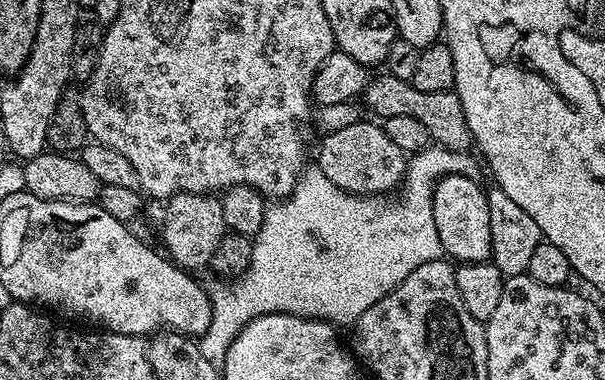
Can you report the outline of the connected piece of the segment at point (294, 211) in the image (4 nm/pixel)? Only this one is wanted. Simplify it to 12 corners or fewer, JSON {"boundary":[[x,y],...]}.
{"boundary":[[438,147],[400,197],[317,167],[268,204],[248,269],[210,294],[222,362],[261,315],[350,326],[440,260],[433,191],[476,176]]}

